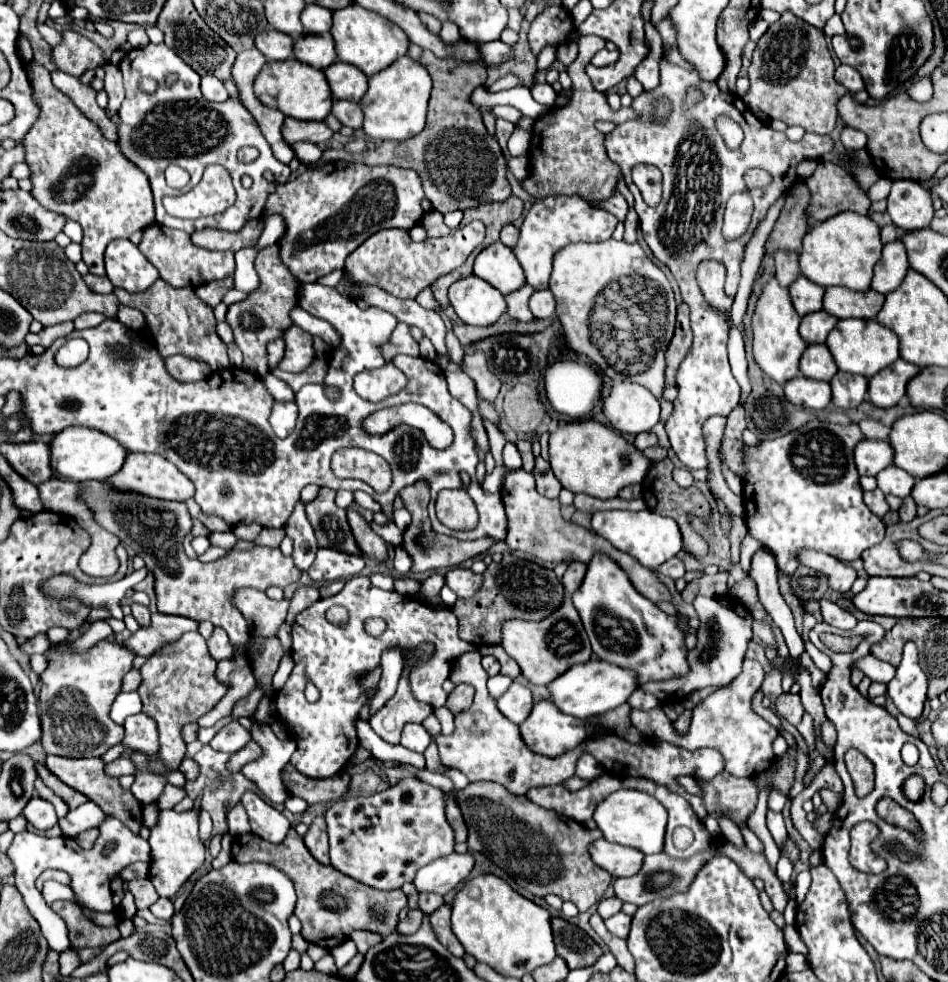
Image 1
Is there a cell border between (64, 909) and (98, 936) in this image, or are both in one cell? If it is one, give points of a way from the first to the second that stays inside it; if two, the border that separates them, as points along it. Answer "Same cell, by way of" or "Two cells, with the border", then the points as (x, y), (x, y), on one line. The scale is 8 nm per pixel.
Same cell, by way of (79, 926)

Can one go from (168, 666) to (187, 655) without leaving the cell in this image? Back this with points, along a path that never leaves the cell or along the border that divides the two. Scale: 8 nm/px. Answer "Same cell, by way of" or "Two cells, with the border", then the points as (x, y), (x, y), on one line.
Same cell, by way of (177, 659)

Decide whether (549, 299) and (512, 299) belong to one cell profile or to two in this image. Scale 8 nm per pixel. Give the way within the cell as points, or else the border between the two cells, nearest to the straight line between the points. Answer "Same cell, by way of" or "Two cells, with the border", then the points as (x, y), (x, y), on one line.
Two cells, with the border (534, 318), (533, 313), (529, 308), (529, 300), (536, 291)

